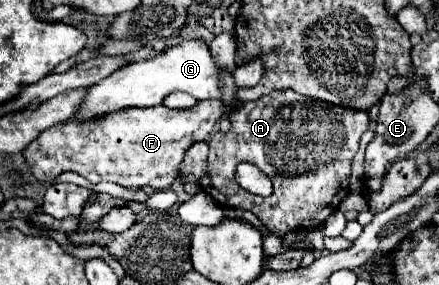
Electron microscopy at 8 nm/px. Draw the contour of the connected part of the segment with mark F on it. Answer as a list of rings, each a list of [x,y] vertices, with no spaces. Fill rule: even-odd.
[[[219,33],[209,49],[215,65],[219,67],[219,99],[197,101],[197,105],[191,109],[167,109],[165,105],[157,105],[151,109],[123,109],[119,113],[111,113],[87,123],[69,119],[67,123],[53,125],[53,129],[45,129],[23,151],[31,173],[39,181],[51,181],[65,171],[73,171],[83,175],[91,183],[113,181],[123,187],[167,189],[177,179],[177,169],[183,161],[185,151],[197,139],[209,139],[217,119],[227,109],[241,105],[237,97],[237,83],[233,79],[235,37],[231,33]]]

